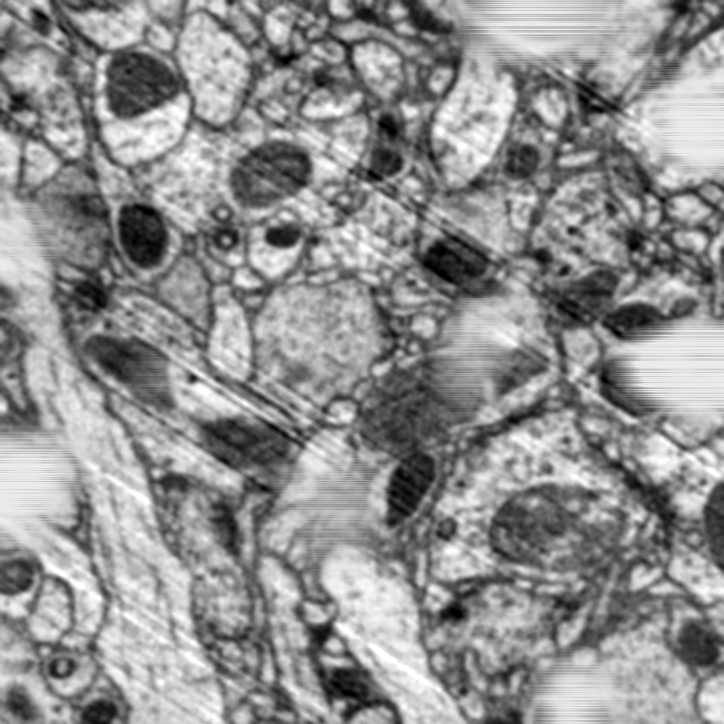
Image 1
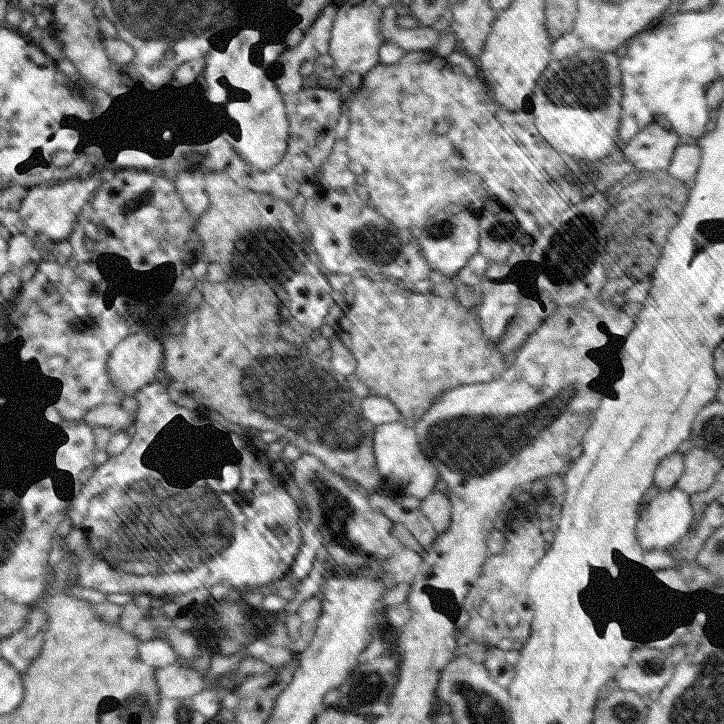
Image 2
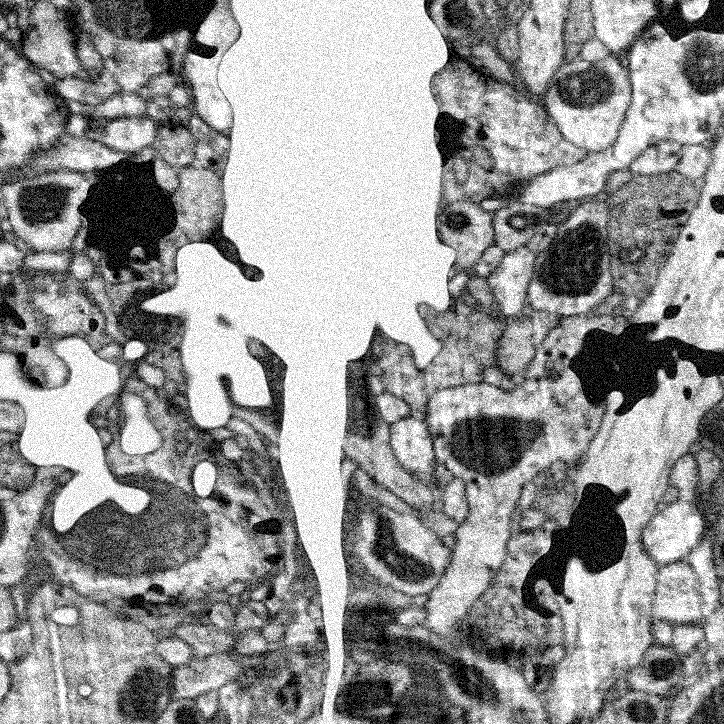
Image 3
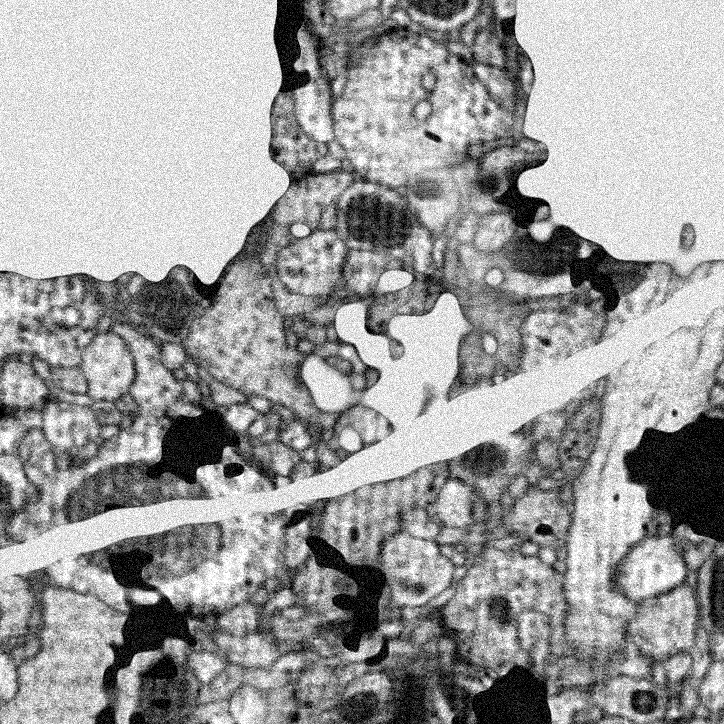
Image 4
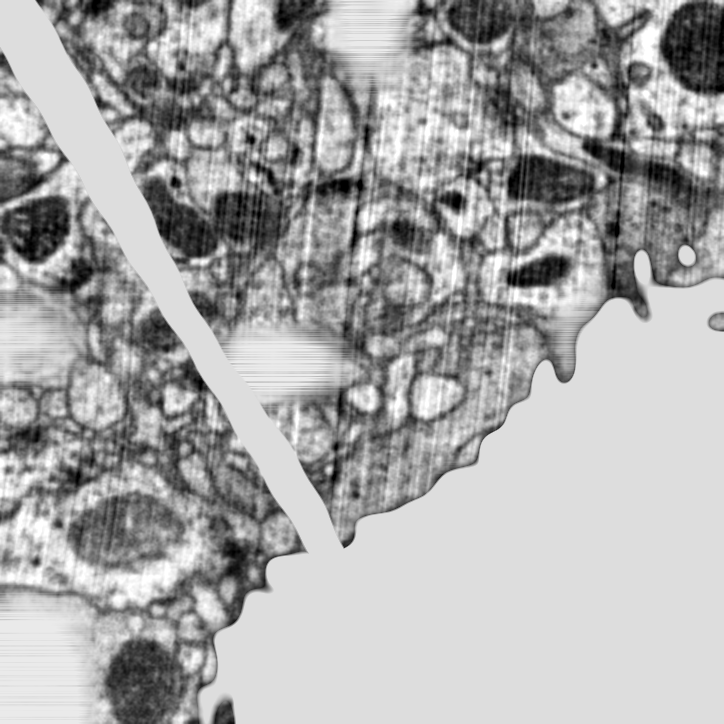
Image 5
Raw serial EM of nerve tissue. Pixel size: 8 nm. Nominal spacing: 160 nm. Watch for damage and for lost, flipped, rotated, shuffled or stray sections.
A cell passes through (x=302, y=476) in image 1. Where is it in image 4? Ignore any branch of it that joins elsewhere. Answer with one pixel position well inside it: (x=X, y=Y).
(x=376, y=419)

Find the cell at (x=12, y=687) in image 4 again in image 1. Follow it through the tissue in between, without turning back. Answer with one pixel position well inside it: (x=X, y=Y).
(x=718, y=696)

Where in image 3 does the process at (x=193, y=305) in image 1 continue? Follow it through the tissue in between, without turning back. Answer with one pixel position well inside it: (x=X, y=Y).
(x=524, y=339)

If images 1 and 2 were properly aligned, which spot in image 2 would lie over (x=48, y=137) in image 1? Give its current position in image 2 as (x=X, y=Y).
(x=675, y=137)

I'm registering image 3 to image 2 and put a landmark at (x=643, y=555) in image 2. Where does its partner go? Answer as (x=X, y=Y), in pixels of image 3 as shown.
(x=659, y=555)

